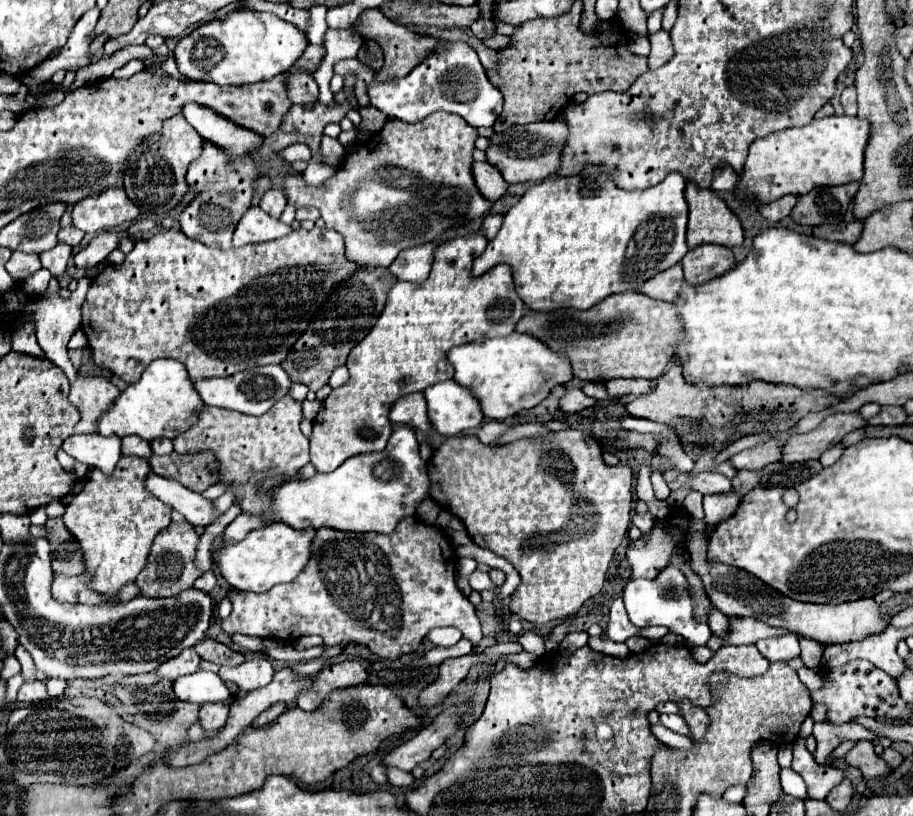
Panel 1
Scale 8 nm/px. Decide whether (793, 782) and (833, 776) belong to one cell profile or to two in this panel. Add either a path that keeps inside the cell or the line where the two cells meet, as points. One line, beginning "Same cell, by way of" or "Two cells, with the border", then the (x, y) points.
Two cells, with the border (791, 768), (793, 768), (797, 773), (799, 773), (799, 775), (801, 775), (801, 777), (803, 777), (803, 779), (805, 780), (808, 789), (808, 798)

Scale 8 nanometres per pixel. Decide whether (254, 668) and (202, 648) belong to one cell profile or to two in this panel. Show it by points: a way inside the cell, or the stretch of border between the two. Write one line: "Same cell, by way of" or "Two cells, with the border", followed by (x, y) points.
Two cells, with the border (221, 666), (237, 667), (237, 665), (241, 665), (241, 663), (244, 663), (247, 660), (247, 658)

